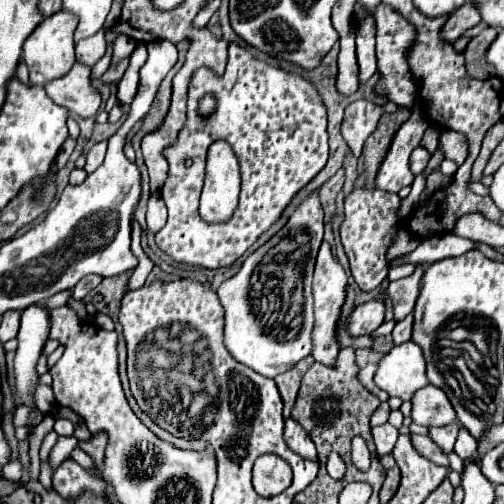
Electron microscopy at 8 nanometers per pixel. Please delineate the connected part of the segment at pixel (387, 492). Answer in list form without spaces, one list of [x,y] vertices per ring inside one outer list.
[[[383,455],[383,457],[381,457],[381,463],[383,463],[385,471],[387,471],[385,483],[383,483],[383,487],[381,487],[381,503],[387,503],[387,501],[395,495],[395,491],[397,491],[397,487],[399,487],[401,473],[399,473],[399,467],[397,467],[393,455]]]

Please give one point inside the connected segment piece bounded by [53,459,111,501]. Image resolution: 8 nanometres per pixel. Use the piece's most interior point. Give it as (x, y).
(69, 480)

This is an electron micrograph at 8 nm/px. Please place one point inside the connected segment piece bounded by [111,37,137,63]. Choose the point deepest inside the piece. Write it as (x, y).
(124, 47)

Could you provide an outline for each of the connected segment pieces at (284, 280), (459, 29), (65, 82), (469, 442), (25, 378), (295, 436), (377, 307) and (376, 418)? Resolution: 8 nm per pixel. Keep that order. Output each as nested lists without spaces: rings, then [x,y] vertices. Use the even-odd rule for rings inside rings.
[[[315,191],[299,203],[299,207],[291,213],[289,221],[285,223],[285,227],[281,227],[281,231],[277,231],[265,245],[261,245],[243,261],[237,275],[221,283],[217,295],[221,305],[225,307],[225,347],[235,361],[273,379],[275,375],[295,367],[297,361],[301,361],[303,357],[311,355],[311,329],[315,323],[311,279],[321,241],[323,209],[319,203],[319,191]]]
[[[467,1],[467,5],[463,5],[461,9],[455,9],[455,13],[451,13],[441,35],[447,41],[457,41],[467,29],[475,27],[479,21],[481,21],[481,15],[479,15],[477,5],[473,1]]]
[[[75,63],[65,77],[59,77],[45,85],[47,95],[61,107],[77,113],[79,117],[93,117],[99,109],[101,95],[91,85],[91,69],[83,63]]]
[[[461,427],[459,431],[459,437],[457,437],[457,443],[455,443],[455,449],[453,449],[461,459],[463,463],[477,463],[479,461],[479,453],[477,453],[477,441],[471,437],[471,433],[467,429]]]
[[[37,305],[21,313],[21,329],[17,335],[19,349],[15,355],[15,389],[25,405],[33,405],[33,389],[39,383],[35,373],[37,359],[49,335],[49,313]]]
[[[291,417],[285,421],[285,441],[287,441],[287,445],[289,445],[295,453],[299,453],[299,455],[303,455],[303,457],[309,457],[309,459],[317,459],[317,451],[315,451],[315,445],[313,445],[311,437],[309,437],[307,431],[305,431],[295,419],[291,419]]]
[[[367,301],[363,305],[359,305],[349,321],[347,321],[347,331],[353,337],[361,337],[361,335],[371,335],[385,319],[385,303],[383,301]]]
[[[382,402],[380,406],[376,409],[375,413],[371,416],[370,425],[375,427],[384,424],[388,420],[390,414],[390,407],[386,402]]]

